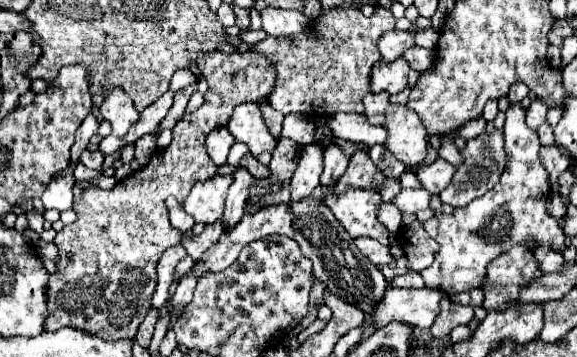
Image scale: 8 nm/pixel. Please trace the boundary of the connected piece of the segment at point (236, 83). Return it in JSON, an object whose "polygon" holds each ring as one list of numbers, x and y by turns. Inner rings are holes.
{"polygon":[[214,51,214,53,208,53,206,57,198,59,198,69,202,71,202,77,208,81,208,93,204,95,204,103,198,107,198,111,186,113,186,115,176,123,176,149,170,149,170,147,168,147,168,149,164,149,164,151,156,151,154,157,148,161,148,165,146,165,144,169,134,171,134,173,128,175,126,179,118,181,114,189,104,191,104,189,100,189,100,187,86,187,86,189,82,189,82,197,74,201,72,209,76,211,78,219,76,219,74,223,70,223,70,225,64,225,62,231,58,231,58,235,56,235,56,239,54,239,54,243,56,243,58,249,60,249,60,261,56,263,56,265,58,265,58,273,48,281,48,291,46,291,46,295,48,295,48,311,50,311,50,315,48,315,48,319,46,319,46,325,44,325,46,331,56,331,56,329,60,329,60,327,76,327,76,329,88,331,88,333,92,333,92,335,98,335,98,337,102,337,102,339,106,339,106,341,132,339,132,337,136,335,140,323,144,321,144,317,150,313,150,299,152,299,152,293,154,293,154,289,156,289,156,285,158,285,158,281,156,281,156,263,158,263,160,255,164,253,164,249,168,249,168,247,180,243,180,237,182,237,182,233,180,233,178,229,174,229,174,227,170,225,170,219,168,219,168,209,166,209,166,197,168,197,168,193,174,193,174,197,176,197,180,203,183,203,190,193,192,185,196,185,198,181,206,181,206,179,210,179,210,177,216,175,216,169,218,169,218,167,210,161,210,157,208,157,208,153,206,153,206,149,204,149,204,137,206,137,210,131,214,131,214,129,218,129,218,127,224,127,226,121,230,121,230,113,232,113,240,103,258,101,260,97,268,97,268,95,274,91,274,81,276,81,276,69,274,69,274,65,270,65,270,61,266,61,264,53,258,53,258,51,244,51,244,53,232,53,232,55],[58,285,70,287,72,293,74,293,76,297,80,297,80,299,76,299,78,303,74,303,74,305,80,305,80,307,72,309,72,305,68,305,70,309,66,309,66,307,64,307,66,301,64,301,64,303,60,303,60,301,56,303,56,297,58,297,60,291,62,291]]}

